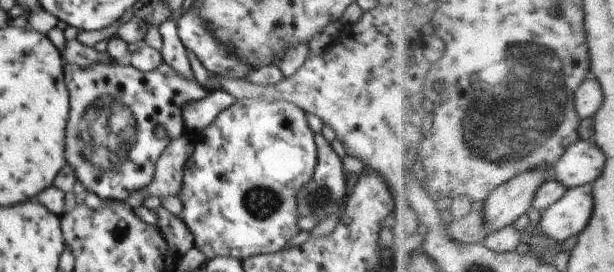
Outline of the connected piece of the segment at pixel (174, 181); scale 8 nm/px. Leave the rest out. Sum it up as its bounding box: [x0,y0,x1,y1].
[125,135,194,208]

